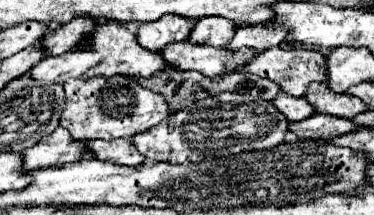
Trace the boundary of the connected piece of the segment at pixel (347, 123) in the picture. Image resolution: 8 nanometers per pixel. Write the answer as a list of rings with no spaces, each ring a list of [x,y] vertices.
[[[312,114],[302,122],[290,122],[290,132],[298,136],[298,140],[330,140],[334,136],[348,134],[358,126],[346,118],[334,118],[326,114]]]

